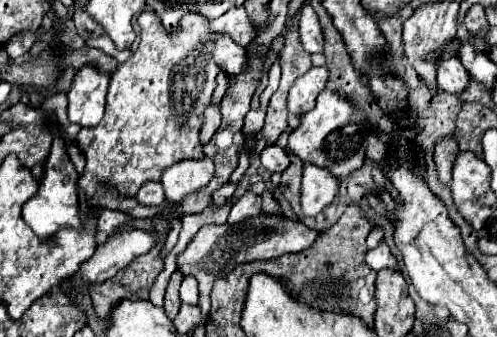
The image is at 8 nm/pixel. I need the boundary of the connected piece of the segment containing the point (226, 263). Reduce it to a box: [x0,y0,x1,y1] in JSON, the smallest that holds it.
[177,215,317,317]

